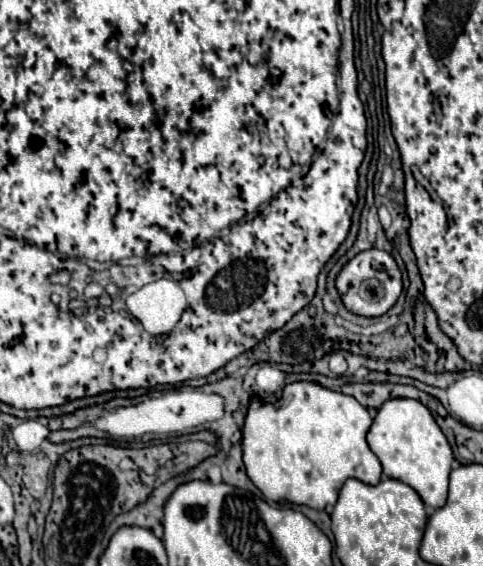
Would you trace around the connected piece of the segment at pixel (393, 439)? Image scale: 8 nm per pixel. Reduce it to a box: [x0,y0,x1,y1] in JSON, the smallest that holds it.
[367,398,453,510]

